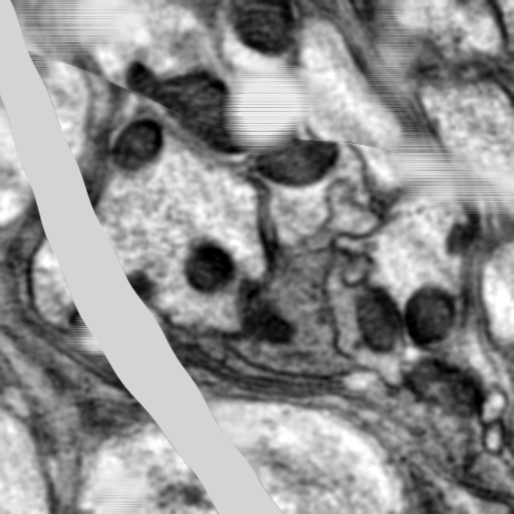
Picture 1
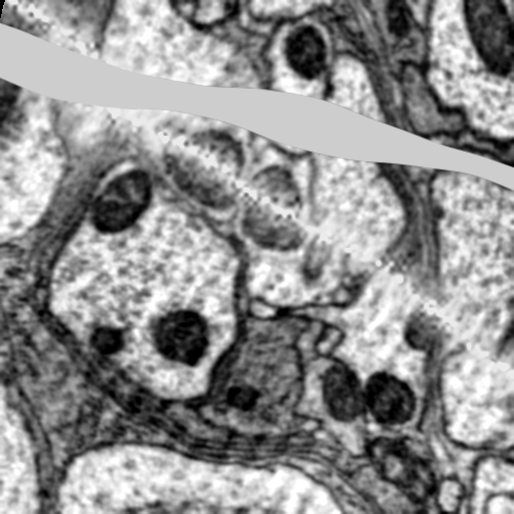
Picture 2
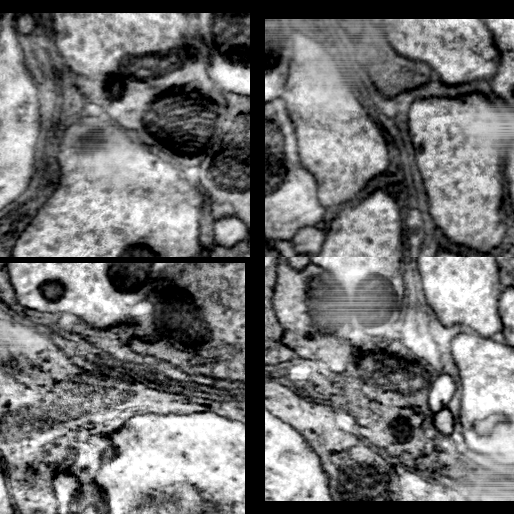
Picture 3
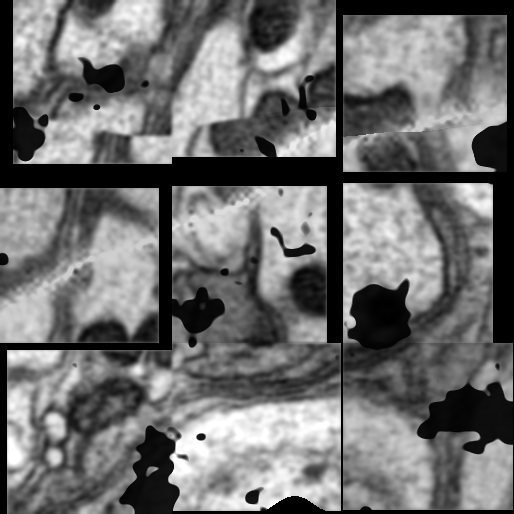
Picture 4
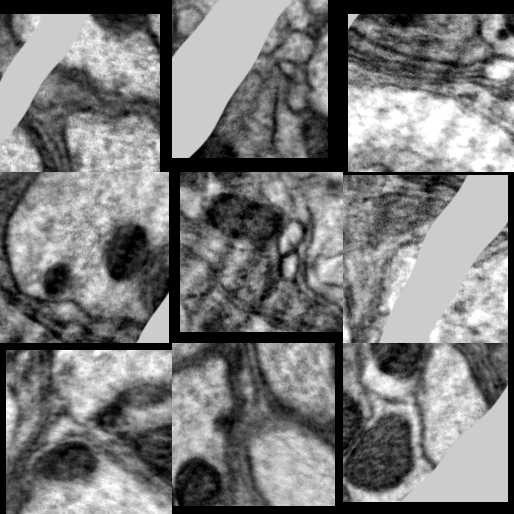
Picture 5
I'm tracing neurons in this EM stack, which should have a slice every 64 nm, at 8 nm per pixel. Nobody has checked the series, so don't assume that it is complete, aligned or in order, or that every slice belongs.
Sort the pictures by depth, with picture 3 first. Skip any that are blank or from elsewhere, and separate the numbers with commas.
3, 5, 1, 4, 2

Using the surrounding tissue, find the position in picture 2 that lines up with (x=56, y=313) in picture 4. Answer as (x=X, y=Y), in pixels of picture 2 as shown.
(x=435, y=372)

